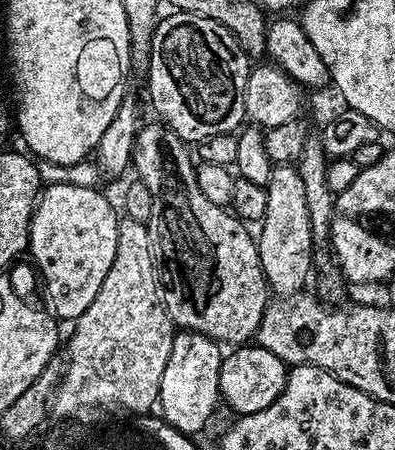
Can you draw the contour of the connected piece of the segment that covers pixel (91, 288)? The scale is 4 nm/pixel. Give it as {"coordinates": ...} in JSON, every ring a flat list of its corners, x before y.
{"coordinates":[[45,185,32,214,28,250,44,281,47,309,57,319,80,318,94,304,94,296,98,296,98,288,102,288,102,280,106,280,106,272,114,264,120,218,107,196,99,192,95,186]]}

